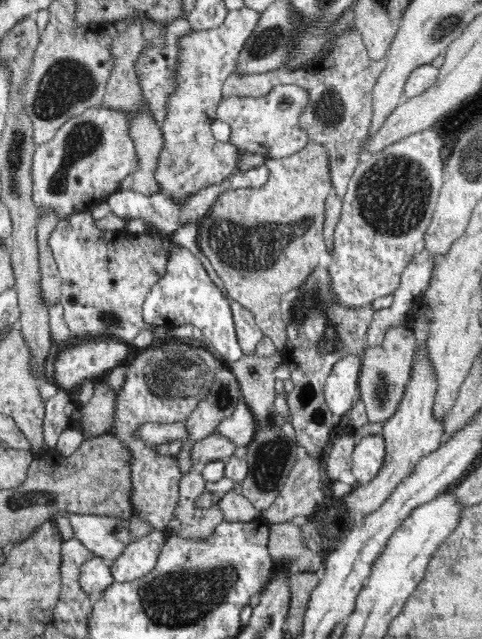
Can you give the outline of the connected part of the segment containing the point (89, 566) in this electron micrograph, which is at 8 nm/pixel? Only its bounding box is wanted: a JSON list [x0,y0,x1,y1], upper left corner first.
[79,556,115,597]

